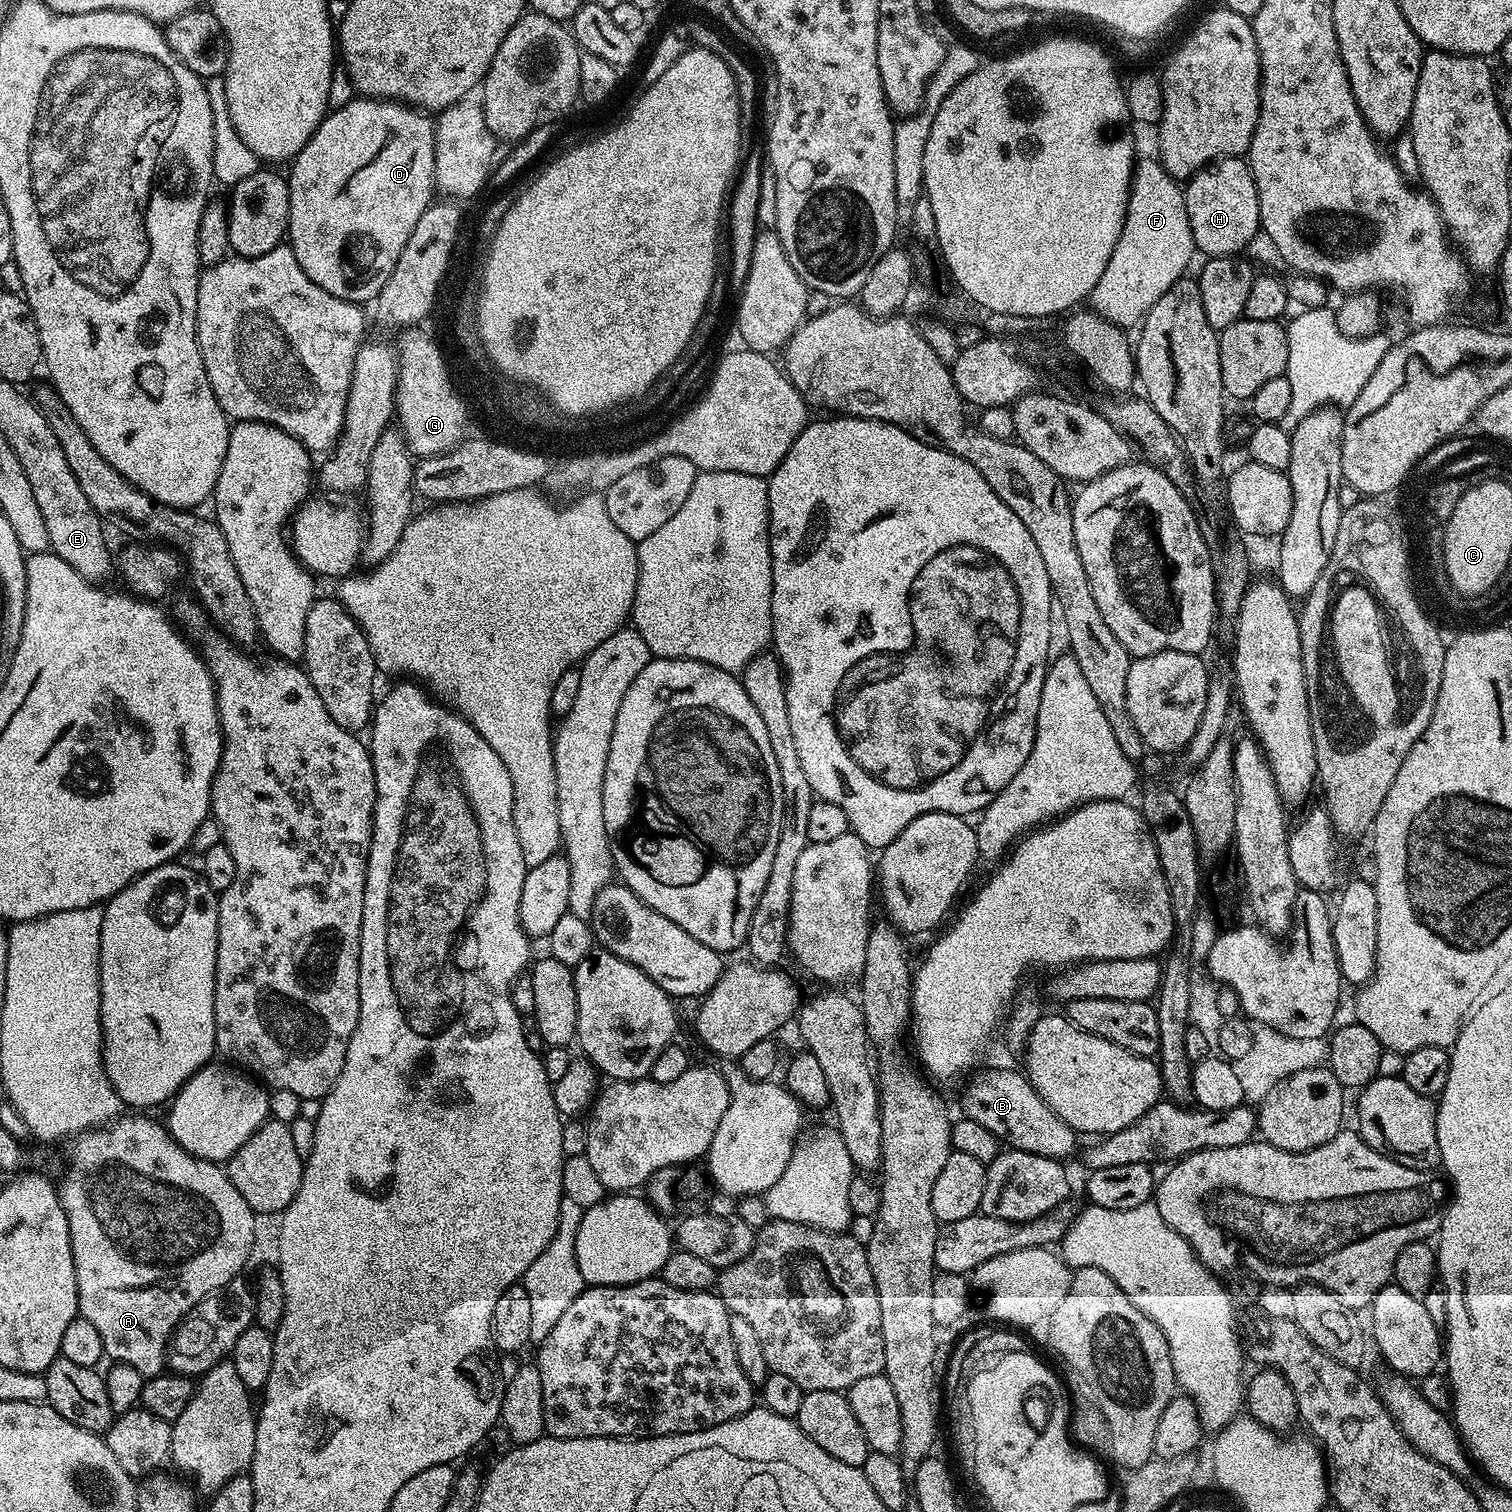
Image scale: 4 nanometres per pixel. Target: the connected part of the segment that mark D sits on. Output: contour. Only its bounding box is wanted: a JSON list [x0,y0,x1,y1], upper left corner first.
[287,98,436,305]

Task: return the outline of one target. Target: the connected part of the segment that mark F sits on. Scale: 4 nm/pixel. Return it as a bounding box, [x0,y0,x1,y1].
[1090,159,1197,326]

